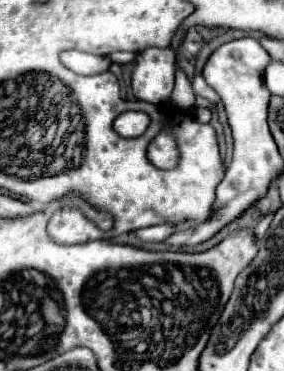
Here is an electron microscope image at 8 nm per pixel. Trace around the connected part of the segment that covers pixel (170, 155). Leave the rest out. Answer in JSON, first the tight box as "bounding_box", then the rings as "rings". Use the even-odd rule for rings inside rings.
{"bounding_box":[147,131,179,169],"rings":[[[161,131],[157,135],[157,139],[151,141],[151,145],[147,149],[147,157],[159,169],[173,169],[177,165],[179,153],[177,153],[175,139],[171,137],[169,131]]]}

